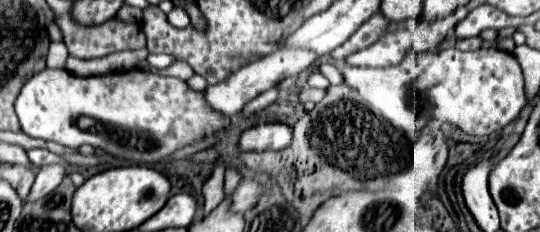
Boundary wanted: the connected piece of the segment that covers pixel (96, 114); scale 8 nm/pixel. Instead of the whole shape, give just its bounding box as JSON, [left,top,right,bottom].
[16,69,226,163]

